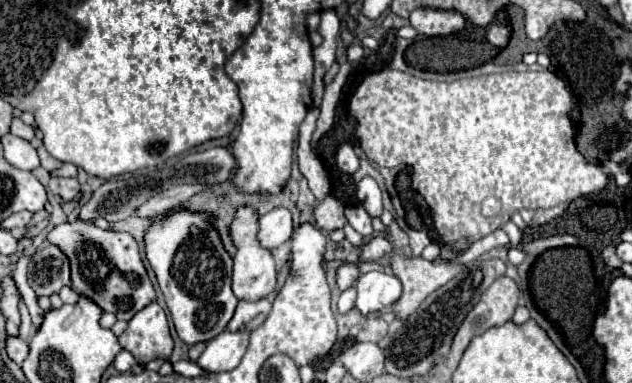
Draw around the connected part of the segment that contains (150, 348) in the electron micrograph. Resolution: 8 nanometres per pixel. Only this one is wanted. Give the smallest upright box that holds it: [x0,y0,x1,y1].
[119,302,173,364]

